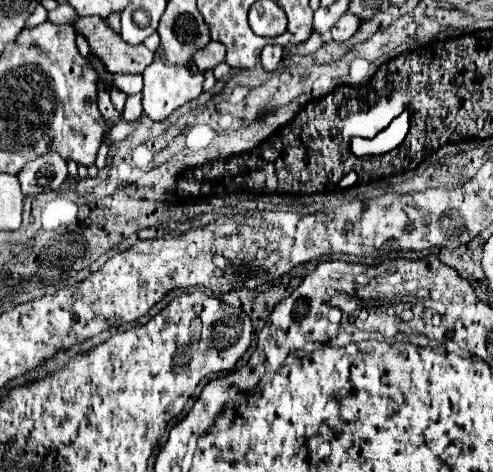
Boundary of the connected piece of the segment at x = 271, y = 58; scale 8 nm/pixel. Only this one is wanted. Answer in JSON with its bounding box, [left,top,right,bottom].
[260,45,284,71]

